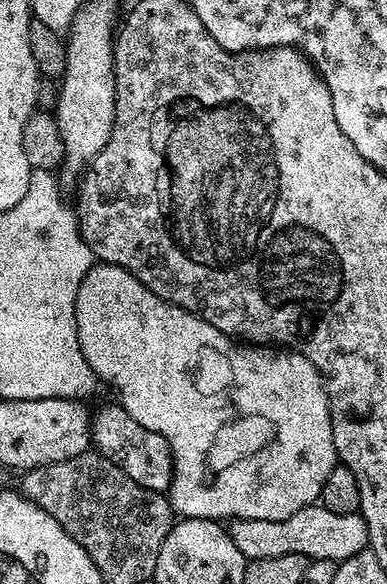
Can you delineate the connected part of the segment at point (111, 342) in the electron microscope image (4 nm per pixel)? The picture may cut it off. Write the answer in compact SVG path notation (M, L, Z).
M98 262L91 266L90 271L84 276L84 280L80 284L80 292L76 292L76 332L80 340L80 352L84 352L84 360L88 360L88 368L92 368L92 372L98 377L99 383L106 385L107 382L114 389L114 394L118 397L115 398L117 405L122 406L124 412L128 412L128 416L132 416L132 420L136 420L136 424L144 424L144 428L148 428L148 432L156 432L168 440L168 448L174 461L174 479L170 481L168 497L170 507L174 509L175 515L179 519L212 518L215 520L237 520L247 518L248 520L284 520L288 516L300 512L306 506L313 506L319 501L324 488L324 480L328 480L328 472L332 472L332 468L338 462L338 453L332 440L332 420L330 419L330 401L326 395L326 383L317 368L302 354L299 354L297 350L275 348L270 344L247 344L245 341L235 340L230 335L220 332L220 328L208 324L208 320L204 320L199 314L195 314L193 310L185 310L179 306L173 306L170 302L165 302L163 298L152 293L139 278L132 276L128 270L119 266L113 266L107 262Z

